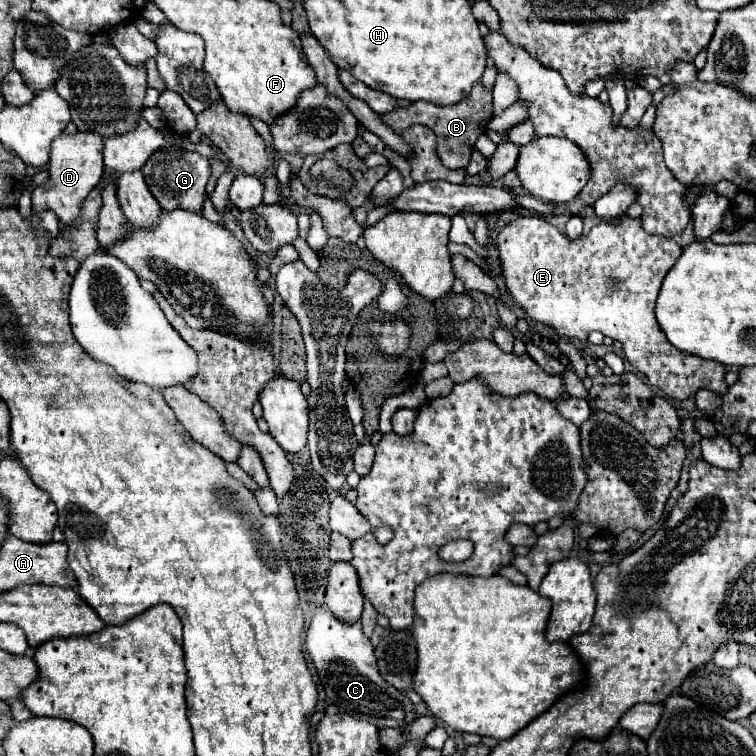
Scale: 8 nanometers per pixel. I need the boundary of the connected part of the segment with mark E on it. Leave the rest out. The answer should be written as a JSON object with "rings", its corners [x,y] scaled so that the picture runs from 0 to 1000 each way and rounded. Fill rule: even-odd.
{"rings":[[[831,282],[817,284],[815,292],[796,292],[780,303],[778,311],[751,319],[735,300],[722,295],[714,287],[685,287],[672,295],[659,308],[659,332],[664,345],[664,358],[669,369],[669,380],[680,398],[698,414],[701,422],[714,425],[735,435],[738,443],[751,448],[775,451],[780,438],[794,438],[807,448],[825,454],[828,478],[841,485],[860,509],[870,512],[881,525],[892,530],[905,530],[918,522],[923,515],[937,515],[950,522],[960,522],[963,509],[958,507],[960,485],[947,478],[937,478],[929,472],[910,470],[894,462],[873,435],[865,419],[865,401],[870,393],[870,382],[876,369],[886,358],[886,353],[899,340],[894,332],[884,329],[884,316],[870,311],[857,311],[849,303],[847,290],[836,290]]]}

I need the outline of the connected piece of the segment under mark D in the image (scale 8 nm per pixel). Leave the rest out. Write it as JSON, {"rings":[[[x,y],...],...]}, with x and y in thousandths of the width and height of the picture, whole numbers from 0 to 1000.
{"rings":[[[101,176],[101,179],[77,179],[69,189],[66,216],[63,216],[63,239],[50,245],[42,253],[42,276],[45,282],[56,282],[58,276],[71,279],[79,287],[82,298],[95,298],[106,287],[106,274],[116,255],[130,245],[138,229],[135,216],[138,184],[132,179]]]}

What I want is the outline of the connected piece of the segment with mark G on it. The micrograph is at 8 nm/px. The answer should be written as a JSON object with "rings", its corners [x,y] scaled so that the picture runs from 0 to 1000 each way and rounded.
{"rings":[[[217,194],[196,210],[196,216],[188,221],[188,229],[190,229],[198,255],[206,261],[206,266],[212,269],[212,274],[217,279],[228,279],[233,274],[254,279],[254,282],[267,279],[267,271],[272,263],[272,242],[278,237],[275,208],[270,208],[265,202],[241,200],[233,194]]]}

